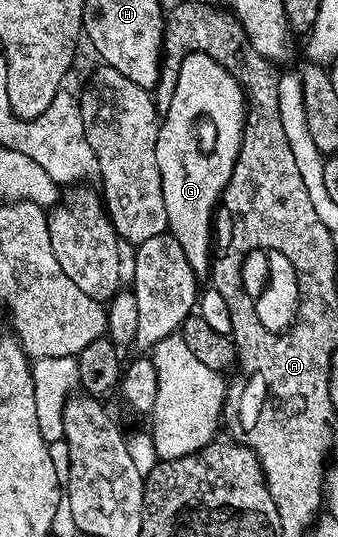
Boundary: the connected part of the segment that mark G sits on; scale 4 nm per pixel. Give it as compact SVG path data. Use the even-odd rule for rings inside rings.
M193 51L182 63L179 77L175 85L175 93L171 97L169 106L164 108L163 118L160 120L161 128L155 141L155 161L159 161L159 173L163 185L163 205L167 205L168 233L175 237L183 247L184 256L188 264L198 277L208 276L211 271L213 251L213 210L221 199L221 194L226 194L237 158L241 155L241 138L245 132L245 112L247 100L245 92L238 85L237 80L219 61L207 57L207 53ZM197 119L209 119L213 126L213 144L209 151L201 151L197 144L197 135L193 130L197 127Z

